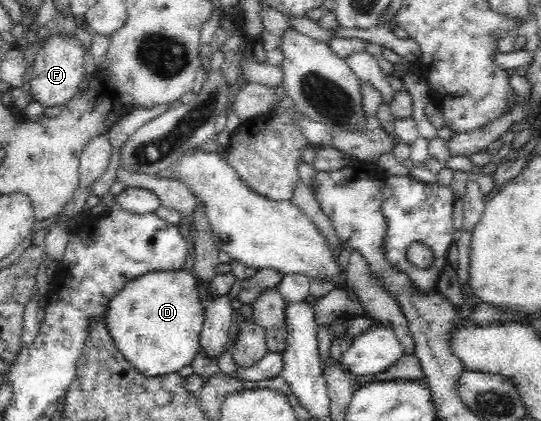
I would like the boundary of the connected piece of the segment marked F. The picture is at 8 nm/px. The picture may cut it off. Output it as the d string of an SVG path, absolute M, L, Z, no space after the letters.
M50 33L35 56L31 80L27 85L31 98L39 102L41 108L63 106L70 102L80 91L81 82L85 78L85 54L86 49L75 36Z

